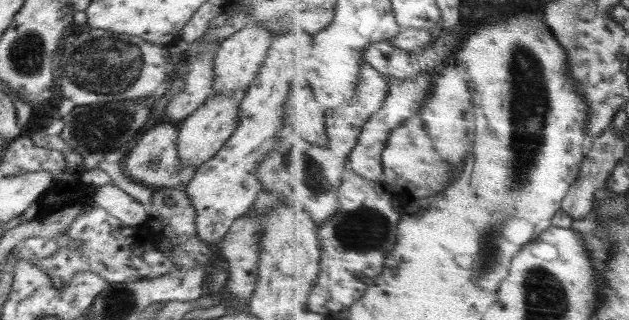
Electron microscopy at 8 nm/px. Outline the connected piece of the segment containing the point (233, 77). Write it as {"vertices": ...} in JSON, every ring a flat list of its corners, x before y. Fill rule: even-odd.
{"vertices":[[253,22,222,40,214,56,213,94,245,93,259,76,273,38,274,35,263,25]]}

